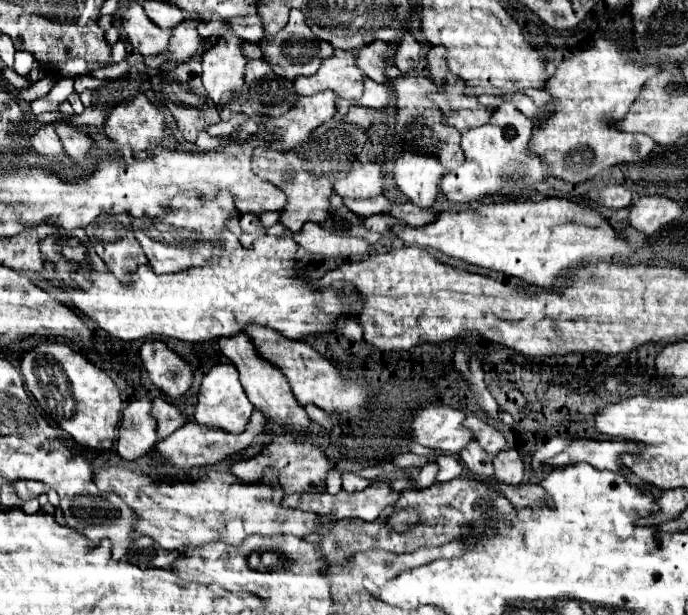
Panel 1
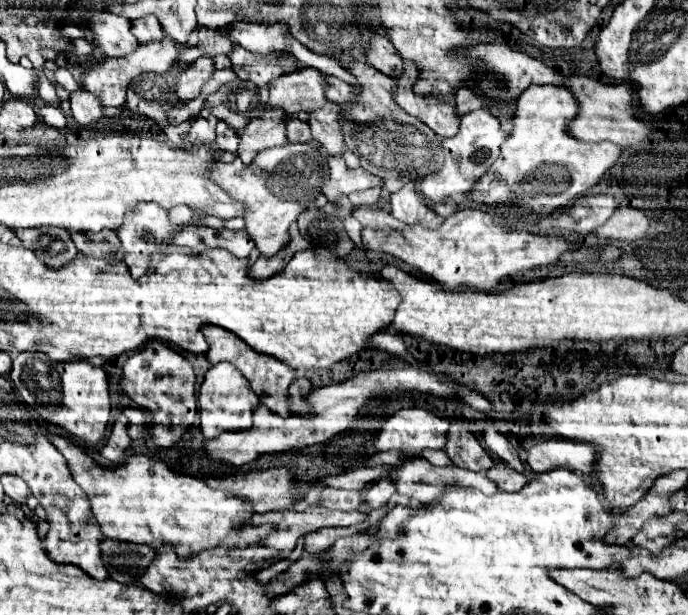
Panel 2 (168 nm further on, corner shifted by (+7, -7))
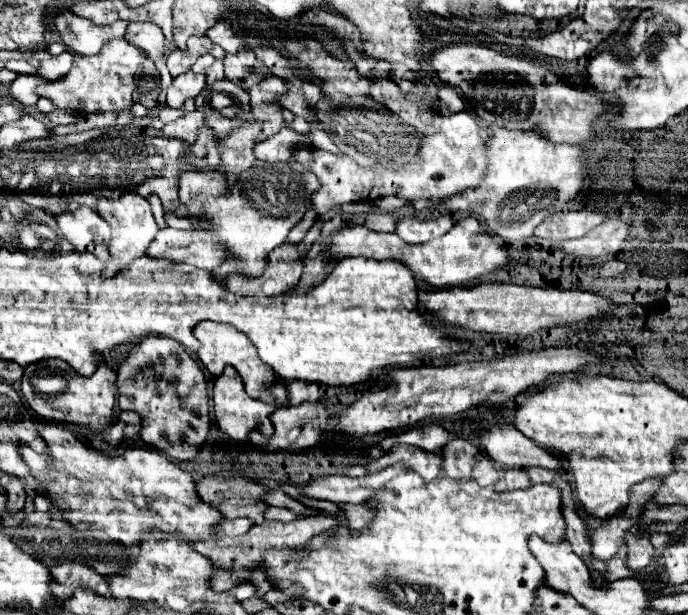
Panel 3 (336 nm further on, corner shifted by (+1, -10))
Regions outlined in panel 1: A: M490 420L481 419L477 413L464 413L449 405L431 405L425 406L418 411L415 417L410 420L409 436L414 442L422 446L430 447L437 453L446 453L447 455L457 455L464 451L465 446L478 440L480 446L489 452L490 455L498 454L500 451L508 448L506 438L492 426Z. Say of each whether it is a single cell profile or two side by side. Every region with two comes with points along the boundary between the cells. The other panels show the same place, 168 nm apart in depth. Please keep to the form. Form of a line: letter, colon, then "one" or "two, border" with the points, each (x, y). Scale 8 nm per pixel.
A: two, border (467, 414), (463, 419), (463, 424), (472, 433), (473, 438)

